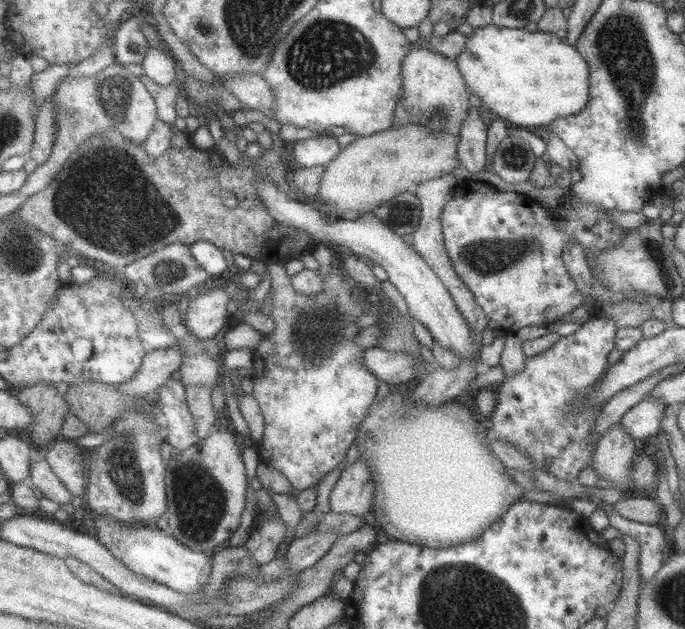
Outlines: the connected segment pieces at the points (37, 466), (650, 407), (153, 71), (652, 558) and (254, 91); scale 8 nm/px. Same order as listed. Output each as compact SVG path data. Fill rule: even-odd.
M47 459L32 462L30 482L37 488L40 495L58 504L77 503L71 491L62 483L61 478L55 474Z
M643 398L622 414L620 424L633 440L647 438L659 432L659 419L666 406L656 398Z
M151 46L142 68L142 74L163 87L172 86L181 76L179 64L172 54Z
M609 511L609 525L622 535L629 535L639 543L639 558L637 569L641 583L647 582L659 569L665 560L665 552L669 552L669 533L663 525L641 524L634 520L627 520L616 512Z
M235 74L220 84L245 103L248 109L263 112L268 119L275 120L277 97L273 85L269 85L262 74Z

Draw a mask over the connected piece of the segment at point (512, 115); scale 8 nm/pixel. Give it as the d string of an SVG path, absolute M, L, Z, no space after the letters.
M489 23L468 35L465 51L456 60L469 91L487 105L487 116L497 116L507 124L531 131L535 127L547 128L557 118L577 114L585 108L588 99L589 70L587 63L573 46L563 38L547 32L529 32L524 28L507 28Z

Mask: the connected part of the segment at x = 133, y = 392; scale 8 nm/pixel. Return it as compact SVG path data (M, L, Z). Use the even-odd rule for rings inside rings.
M179 346L169 350L152 350L144 358L144 364L131 381L116 387L128 396L144 396L147 392L160 390L167 383L174 370L180 370L184 355Z

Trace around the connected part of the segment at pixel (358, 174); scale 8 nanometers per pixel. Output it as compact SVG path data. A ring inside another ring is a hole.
M419 123L391 128L371 136L359 136L348 144L335 160L326 165L318 198L325 204L331 204L329 208L337 208L337 212L333 212L336 215L346 210L357 210L360 213L374 212L384 202L414 191L414 188L423 182L435 180L461 166L458 154L460 138L461 134L449 134L443 131L433 133L429 127Z

